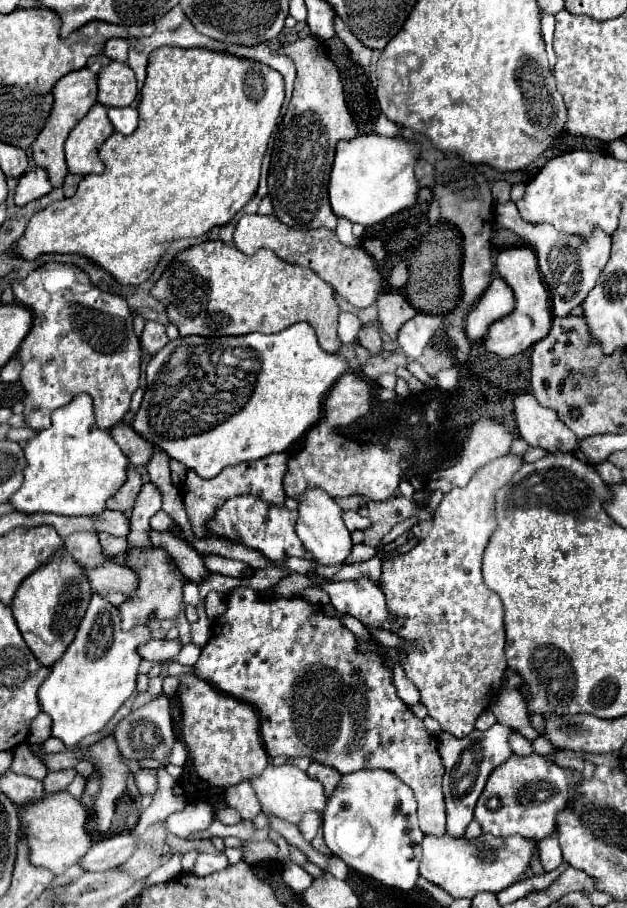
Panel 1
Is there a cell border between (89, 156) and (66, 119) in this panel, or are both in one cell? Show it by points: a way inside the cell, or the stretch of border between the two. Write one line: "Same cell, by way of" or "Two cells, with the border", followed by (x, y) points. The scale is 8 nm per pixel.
Two cells, with the border (68, 173), (66, 155), (64, 154), (65, 141), (73, 127), (87, 115), (89, 109), (97, 102)

